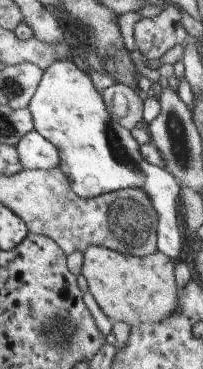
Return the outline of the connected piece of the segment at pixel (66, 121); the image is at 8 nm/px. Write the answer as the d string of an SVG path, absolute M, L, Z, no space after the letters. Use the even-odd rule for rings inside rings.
M56 59L43 70L40 82L27 107L33 122L33 130L57 148L58 168L66 175L71 189L78 196L89 199L126 187L144 189L157 214L155 226L157 250L169 259L178 258L182 248L182 236L176 220L176 196L179 194L179 184L165 168L151 165L140 156L139 146L130 136L130 131L110 119L110 115L106 113L102 97L94 89L90 77L78 69L71 59Z

